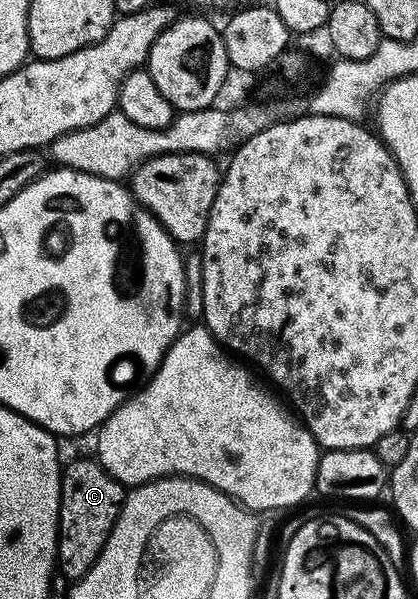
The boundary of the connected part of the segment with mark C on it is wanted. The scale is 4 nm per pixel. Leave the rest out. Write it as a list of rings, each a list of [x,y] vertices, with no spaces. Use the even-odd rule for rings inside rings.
[[[82,457],[79,461],[74,461],[69,466],[68,464],[63,468],[62,471],[62,486],[60,487],[60,507],[58,508],[58,555],[56,558],[56,569],[59,574],[62,573],[67,577],[67,582],[73,583],[80,580],[89,569],[96,563],[96,559],[100,555],[100,551],[104,551],[104,543],[108,543],[108,535],[112,535],[112,527],[116,523],[116,519],[120,515],[122,510],[122,504],[126,502],[126,494],[128,492],[127,486],[119,483],[115,477],[113,477],[104,466],[98,462],[97,459],[91,459],[90,461],[86,457]]]

